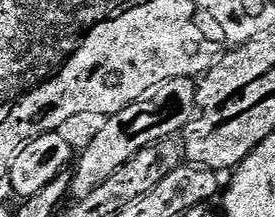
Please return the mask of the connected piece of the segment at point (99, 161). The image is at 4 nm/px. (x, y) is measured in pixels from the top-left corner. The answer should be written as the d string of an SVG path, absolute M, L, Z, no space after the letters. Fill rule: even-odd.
M193 78L173 79L146 92L141 99L127 105L120 113L109 116L103 122L106 124L91 137L90 144L83 151L81 148L77 156L70 181L69 198L75 200L88 197L92 189L108 181L108 177L112 177L118 167L123 167L132 157L136 157L136 153L148 149L161 139L185 132L186 126L198 110L197 96L198 89Z

